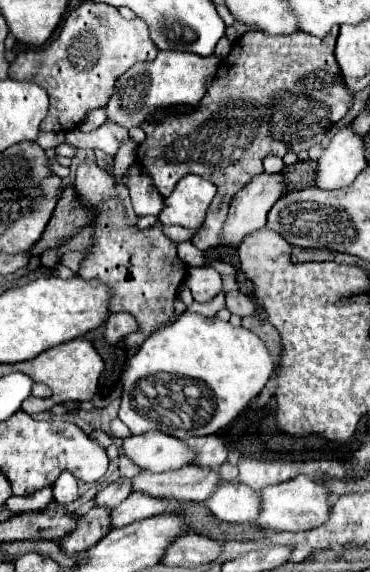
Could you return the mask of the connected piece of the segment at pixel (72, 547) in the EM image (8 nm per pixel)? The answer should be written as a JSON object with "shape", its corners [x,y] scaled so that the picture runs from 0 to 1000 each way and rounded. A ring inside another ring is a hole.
{"shape":[[[254,885],[238,899],[216,906],[216,923],[205,923],[195,934],[162,944],[168,962],[195,969],[195,965],[238,962],[249,958],[249,951],[265,951],[292,934],[292,927],[303,927],[297,895],[303,895],[297,888]]]}

